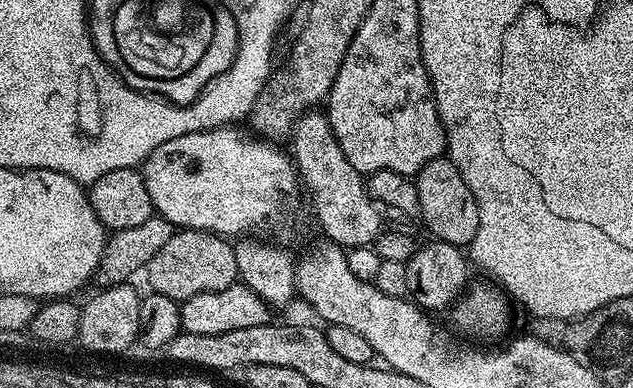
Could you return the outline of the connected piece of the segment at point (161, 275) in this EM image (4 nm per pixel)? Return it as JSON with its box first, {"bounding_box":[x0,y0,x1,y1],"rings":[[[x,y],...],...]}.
{"bounding_box":[145,229,239,302],"rings":[[[181,229],[172,232],[169,243],[153,255],[153,259],[145,266],[145,274],[150,292],[157,295],[169,295],[169,299],[177,302],[188,301],[193,295],[212,293],[213,291],[225,291],[225,287],[236,284],[239,272],[237,271],[237,259],[235,258],[235,245],[226,237],[220,237],[218,233],[206,233],[200,229]]]}

